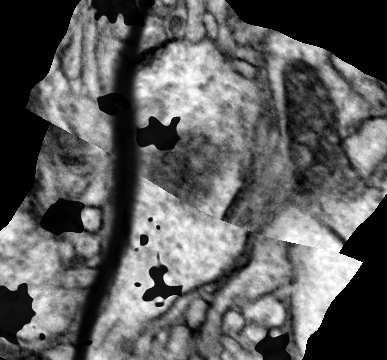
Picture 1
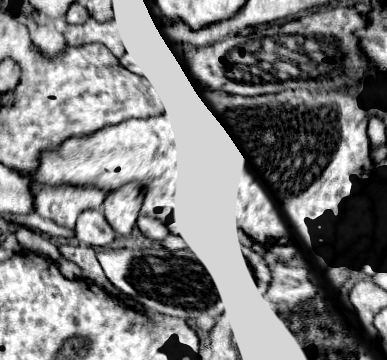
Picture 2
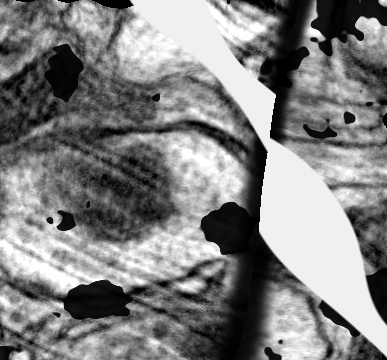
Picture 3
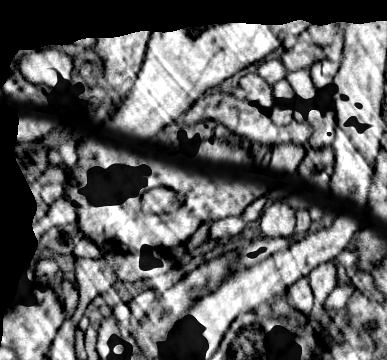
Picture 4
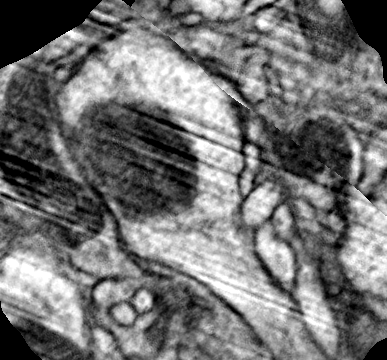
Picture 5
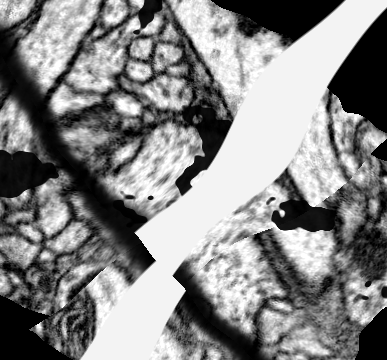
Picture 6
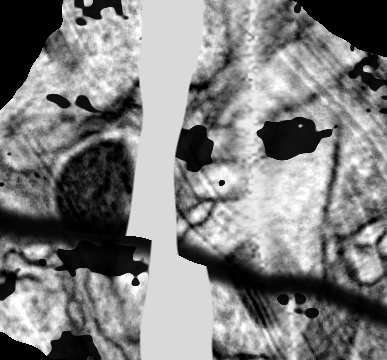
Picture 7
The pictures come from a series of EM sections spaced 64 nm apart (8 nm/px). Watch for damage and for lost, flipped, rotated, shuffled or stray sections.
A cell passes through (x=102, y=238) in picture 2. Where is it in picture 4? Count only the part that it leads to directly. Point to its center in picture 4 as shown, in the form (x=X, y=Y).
(x=303, y=217)

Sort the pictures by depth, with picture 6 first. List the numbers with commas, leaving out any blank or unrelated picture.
6, 4, 1, 3, 5, 7, 2

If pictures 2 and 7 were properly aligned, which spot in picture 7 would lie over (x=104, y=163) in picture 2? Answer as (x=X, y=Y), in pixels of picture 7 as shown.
(x=286, y=172)

